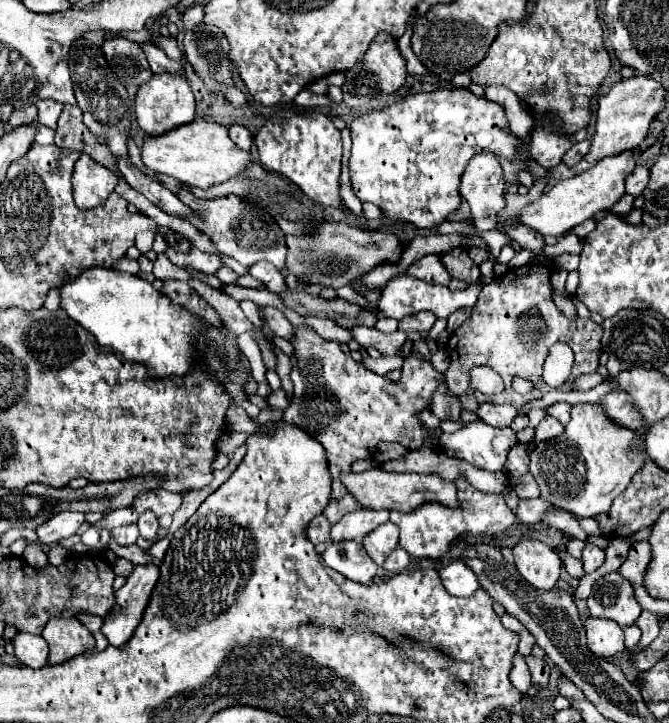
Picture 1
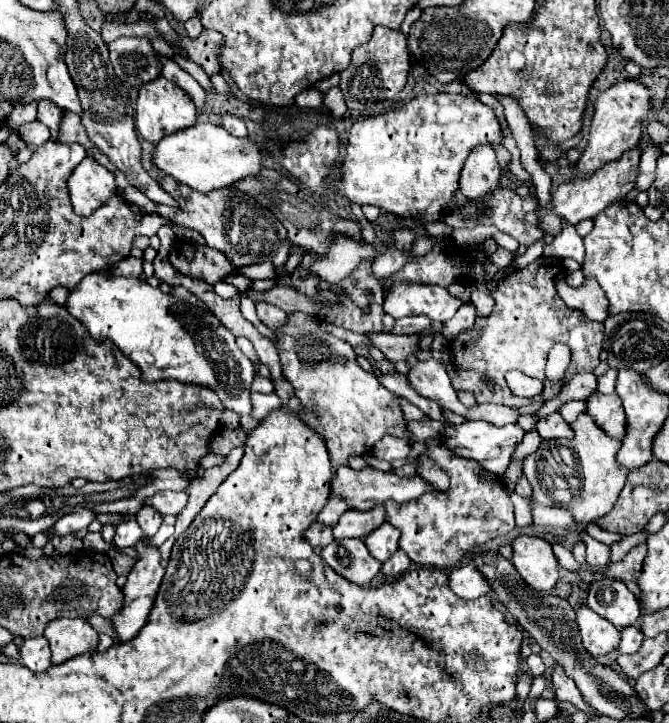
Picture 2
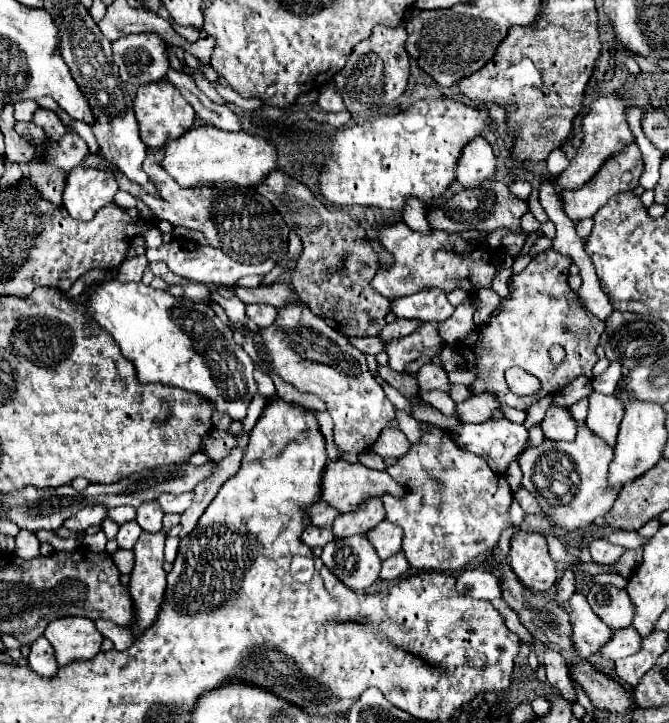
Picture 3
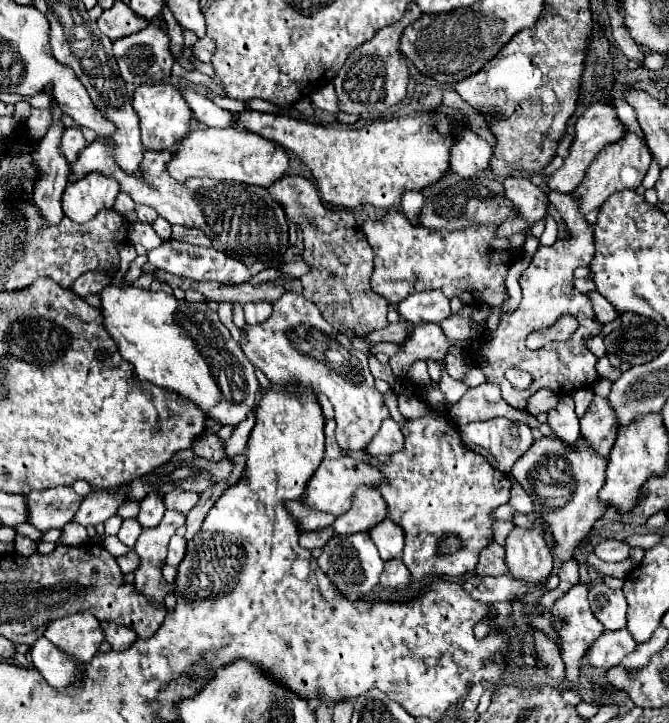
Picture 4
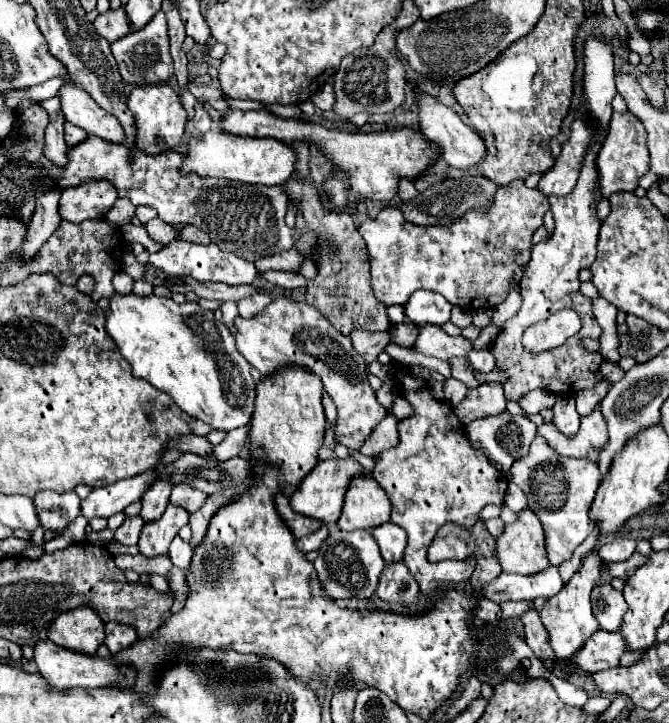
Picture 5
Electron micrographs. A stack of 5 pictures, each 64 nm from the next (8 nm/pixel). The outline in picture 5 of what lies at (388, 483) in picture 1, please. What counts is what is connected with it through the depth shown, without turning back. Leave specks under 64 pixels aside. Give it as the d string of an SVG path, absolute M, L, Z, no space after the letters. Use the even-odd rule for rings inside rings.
M332 458L332 460L324 460L318 462L314 466L314 470L300 482L300 486L296 488L296 492L290 496L290 508L302 516L314 518L322 524L334 524L340 518L342 512L342 498L344 498L344 488L348 486L348 478L354 474L360 474L360 466L354 464L354 460L346 458Z

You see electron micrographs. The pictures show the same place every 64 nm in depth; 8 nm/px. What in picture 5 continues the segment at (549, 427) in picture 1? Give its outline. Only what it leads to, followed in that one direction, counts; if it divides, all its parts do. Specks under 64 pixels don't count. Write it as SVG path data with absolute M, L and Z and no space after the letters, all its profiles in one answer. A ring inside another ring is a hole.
M558 396L552 412L554 412L552 424L554 424L556 428L560 428L560 432L564 432L564 434L568 434L568 436L578 432L580 414L576 412L576 406L574 406L572 396Z

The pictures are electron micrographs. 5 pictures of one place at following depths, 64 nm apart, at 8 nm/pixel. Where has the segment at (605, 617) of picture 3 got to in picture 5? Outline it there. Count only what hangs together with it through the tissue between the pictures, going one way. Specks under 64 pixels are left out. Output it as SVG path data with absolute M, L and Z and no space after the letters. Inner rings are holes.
M598 584L592 590L592 612L606 632L616 632L622 624L622 616L626 614L628 604L622 592L616 592L610 584Z

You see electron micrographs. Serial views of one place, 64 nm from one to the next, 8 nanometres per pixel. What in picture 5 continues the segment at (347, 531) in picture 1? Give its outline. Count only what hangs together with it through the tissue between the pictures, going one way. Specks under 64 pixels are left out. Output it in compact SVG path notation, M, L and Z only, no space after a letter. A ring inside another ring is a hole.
M358 474L348 482L338 526L342 530L376 528L390 520L390 510L392 504L384 488L380 488L372 476Z

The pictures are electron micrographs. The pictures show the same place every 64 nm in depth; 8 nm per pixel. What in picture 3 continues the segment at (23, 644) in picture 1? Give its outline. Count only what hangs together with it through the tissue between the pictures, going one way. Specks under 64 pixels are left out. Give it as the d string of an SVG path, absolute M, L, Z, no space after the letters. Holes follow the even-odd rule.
M40 636L30 646L28 666L34 672L38 672L40 676L46 676L46 678L54 678L58 674L58 662L54 658L54 648L52 648L52 644L44 636Z

